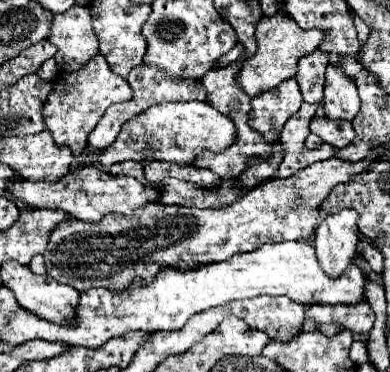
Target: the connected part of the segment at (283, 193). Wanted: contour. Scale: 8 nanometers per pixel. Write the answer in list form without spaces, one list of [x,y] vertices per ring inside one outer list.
[[[335,158],[315,162],[291,178],[269,180],[251,188],[239,204],[221,210],[147,204],[147,208],[139,208],[135,216],[105,216],[95,224],[71,216],[59,222],[55,232],[51,232],[47,252],[43,252],[47,274],[79,292],[93,286],[121,292],[135,280],[149,284],[163,268],[185,272],[211,262],[229,260],[239,252],[253,252],[261,244],[309,240],[319,226],[319,204],[337,184],[351,180],[351,176],[367,170],[369,164],[369,160],[363,160],[363,164],[347,164]]]

